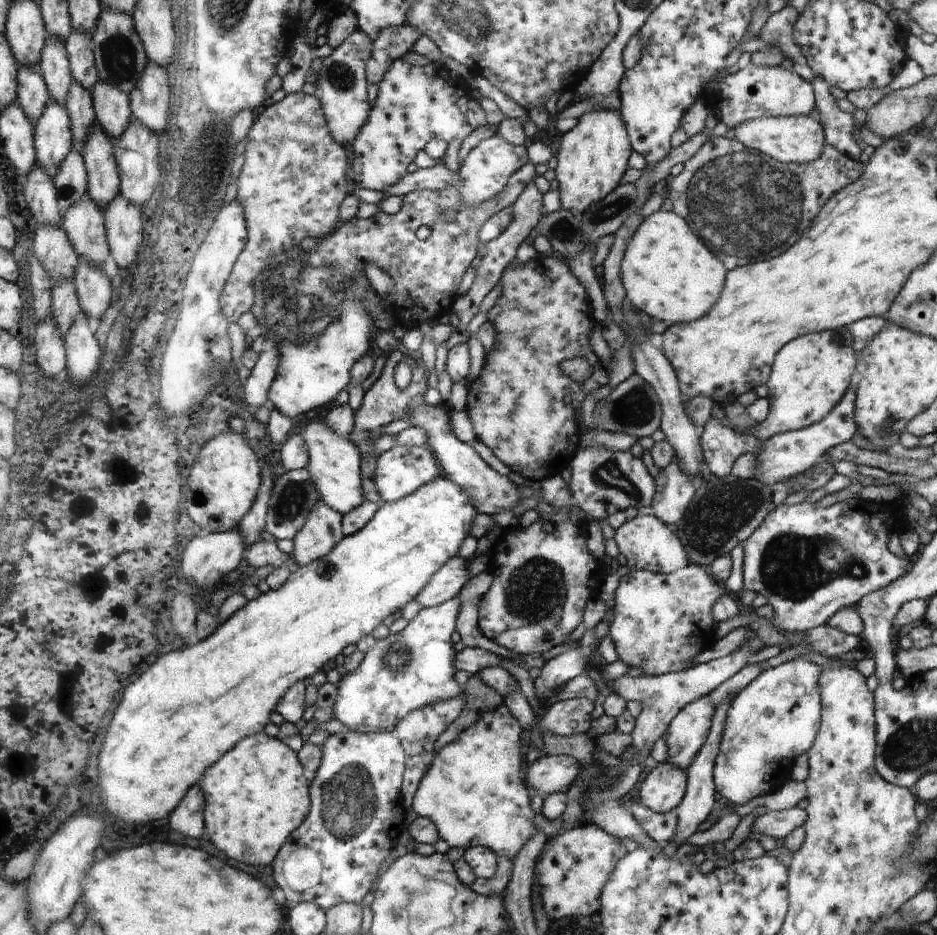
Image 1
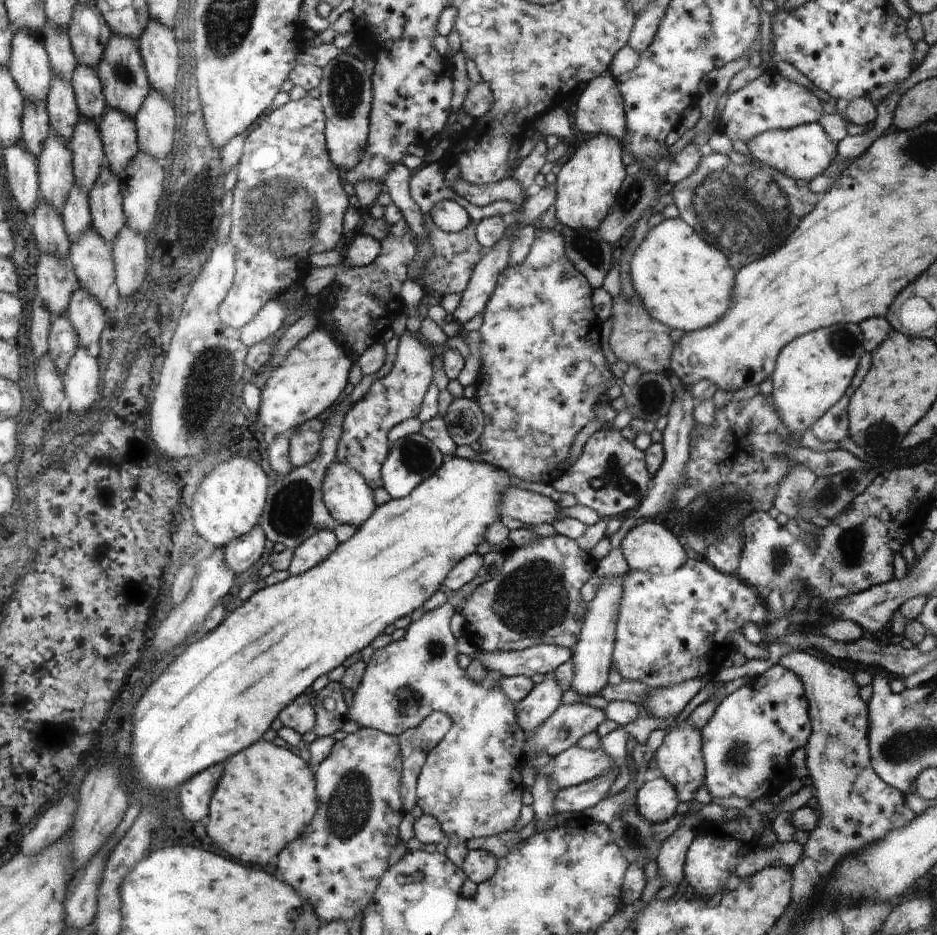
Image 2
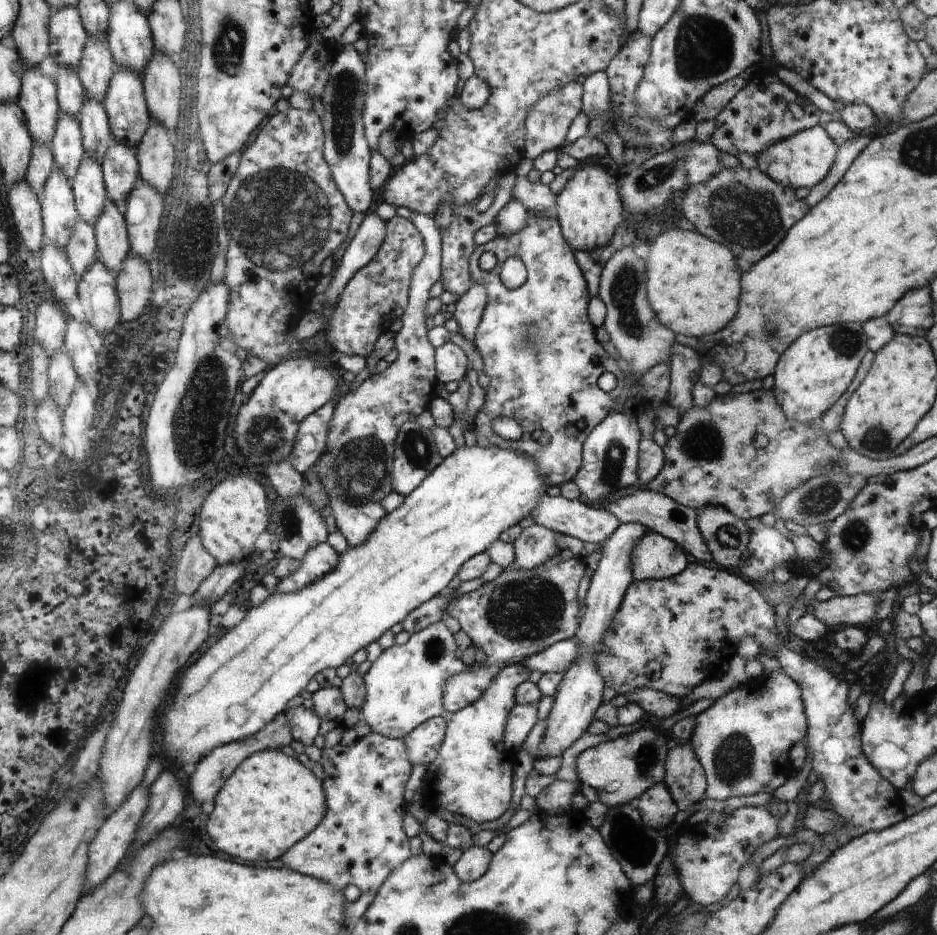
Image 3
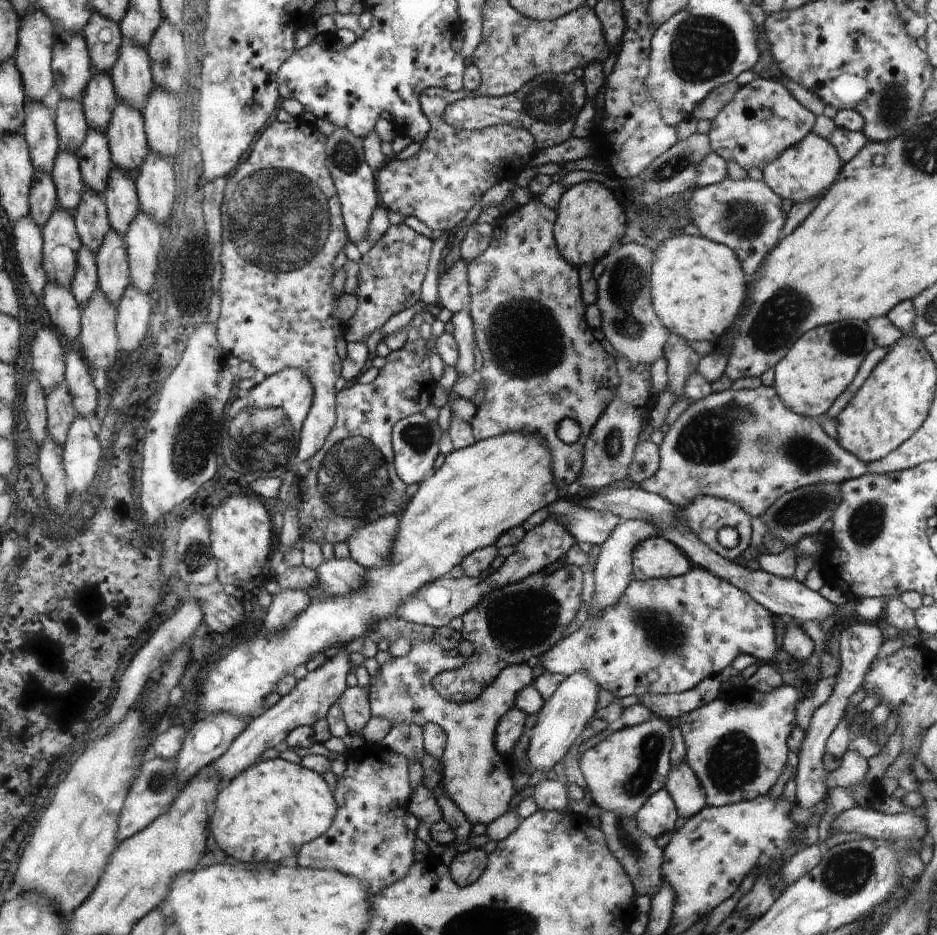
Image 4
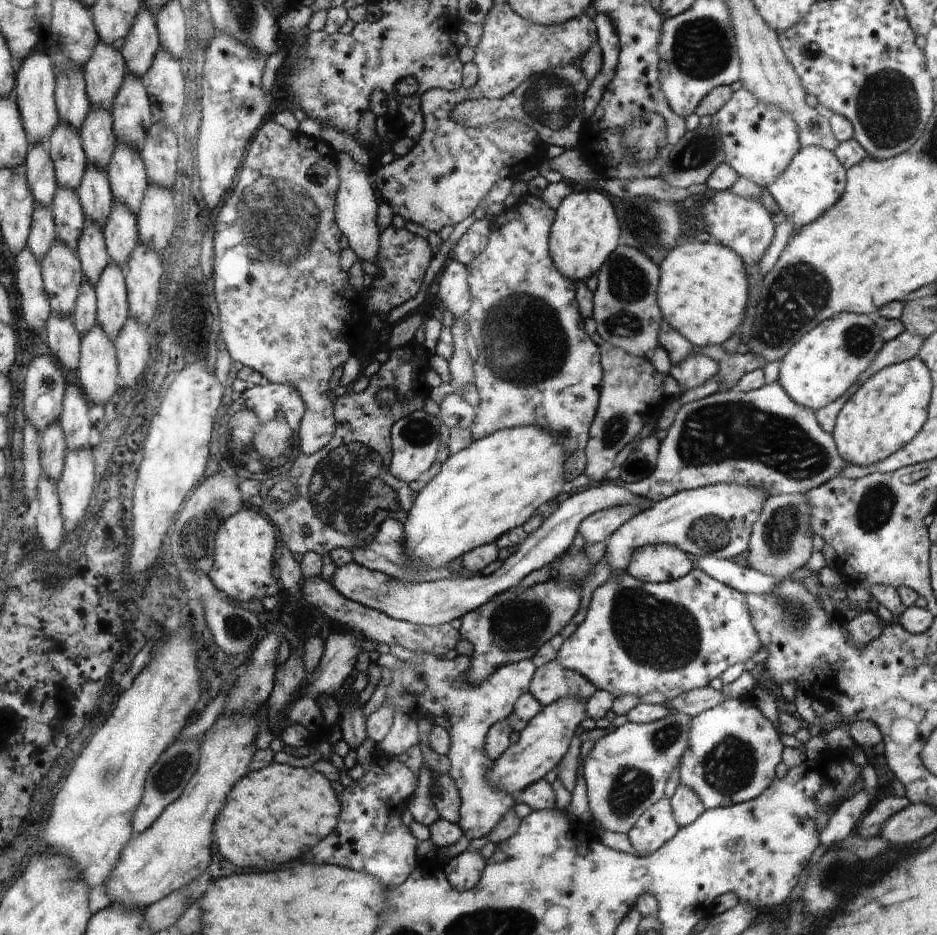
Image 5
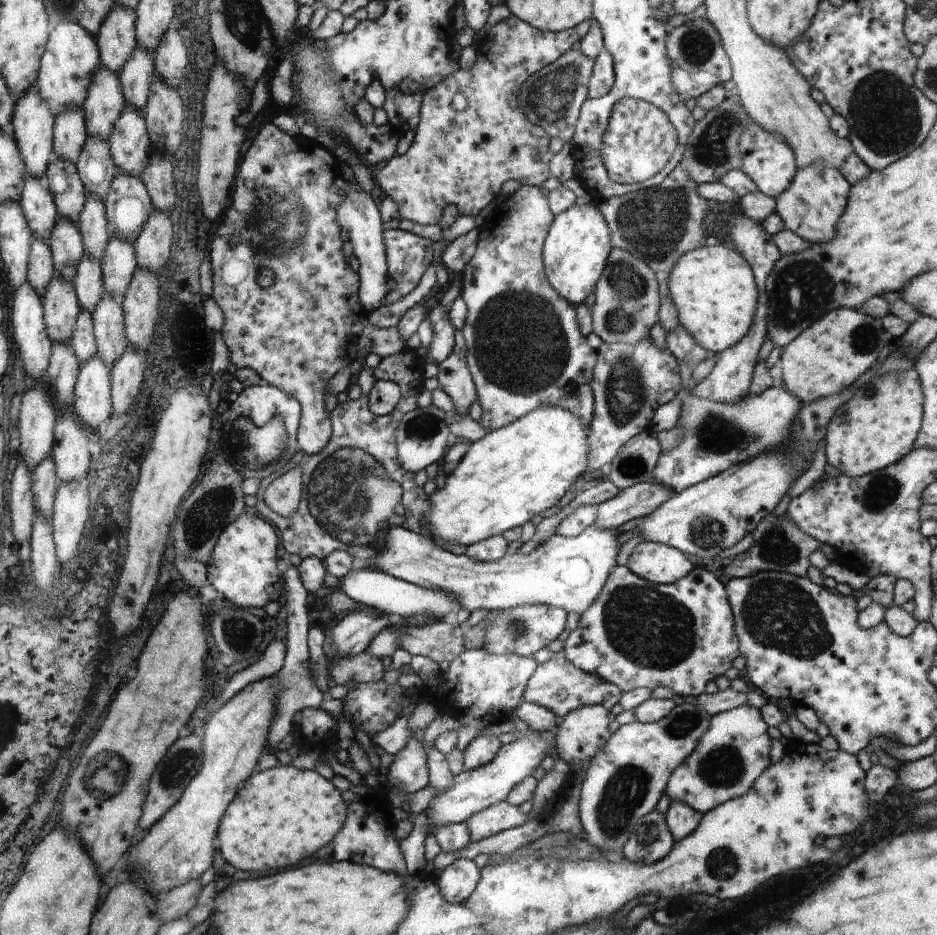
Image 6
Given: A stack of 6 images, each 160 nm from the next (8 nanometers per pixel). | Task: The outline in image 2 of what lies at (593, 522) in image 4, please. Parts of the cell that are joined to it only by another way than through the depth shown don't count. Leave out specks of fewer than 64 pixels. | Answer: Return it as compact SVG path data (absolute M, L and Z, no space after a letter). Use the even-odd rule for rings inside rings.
M514 487L505 493L501 501L501 518L510 516L520 520L526 527L551 524L565 518L559 503L545 495Z

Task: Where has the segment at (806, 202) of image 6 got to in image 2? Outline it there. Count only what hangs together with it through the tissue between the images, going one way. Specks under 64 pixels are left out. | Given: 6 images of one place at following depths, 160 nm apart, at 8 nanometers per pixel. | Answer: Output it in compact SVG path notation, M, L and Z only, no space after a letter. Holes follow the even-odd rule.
M806 123L790 130L769 130L747 144L751 155L794 180L810 182L826 172L837 155L837 146L819 123Z

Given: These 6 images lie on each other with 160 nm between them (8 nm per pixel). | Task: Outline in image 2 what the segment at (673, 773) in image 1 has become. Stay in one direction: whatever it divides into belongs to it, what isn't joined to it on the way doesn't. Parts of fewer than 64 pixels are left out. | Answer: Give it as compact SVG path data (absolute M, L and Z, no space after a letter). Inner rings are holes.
M650 774L635 798L637 811L652 824L664 822L683 809L674 787L659 774Z

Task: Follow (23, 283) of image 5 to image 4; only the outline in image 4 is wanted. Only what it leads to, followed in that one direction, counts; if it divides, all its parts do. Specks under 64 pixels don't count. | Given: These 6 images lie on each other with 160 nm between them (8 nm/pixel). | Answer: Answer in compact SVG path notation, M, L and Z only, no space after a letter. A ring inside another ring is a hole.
M28 216L20 219L13 227L15 250L22 267L24 278L39 298L44 294L48 277L43 269L43 234L41 228Z

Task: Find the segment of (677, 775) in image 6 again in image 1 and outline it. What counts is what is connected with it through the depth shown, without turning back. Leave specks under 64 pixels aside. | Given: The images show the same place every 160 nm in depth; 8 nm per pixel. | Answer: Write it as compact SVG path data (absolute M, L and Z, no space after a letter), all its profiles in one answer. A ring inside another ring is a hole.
M804 660L786 661L762 671L744 690L729 702L719 751L714 761L713 783L716 792L739 809L751 806L757 796L771 793L782 786L775 778L778 772L791 768L802 753L810 750L821 723L821 696L818 690L820 666Z

